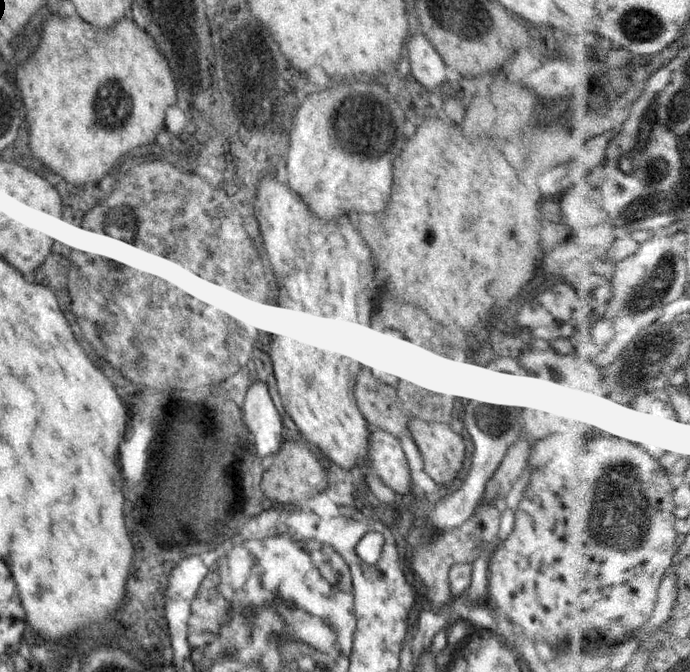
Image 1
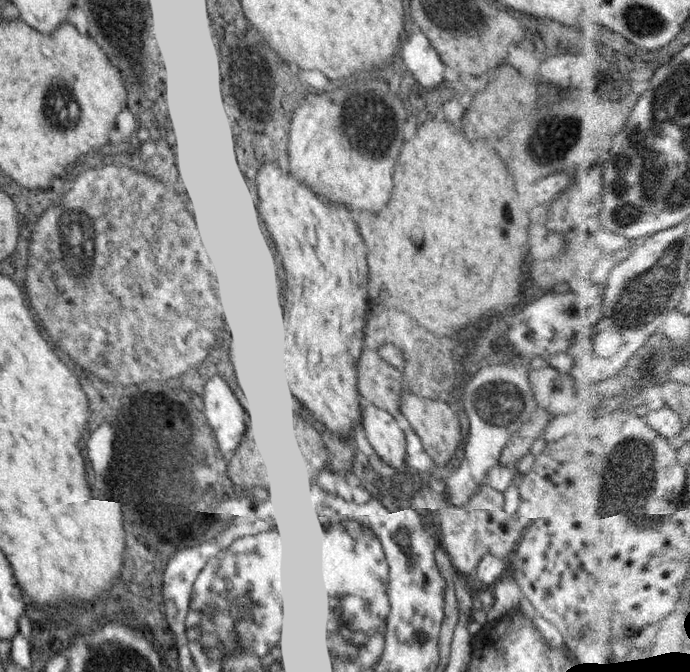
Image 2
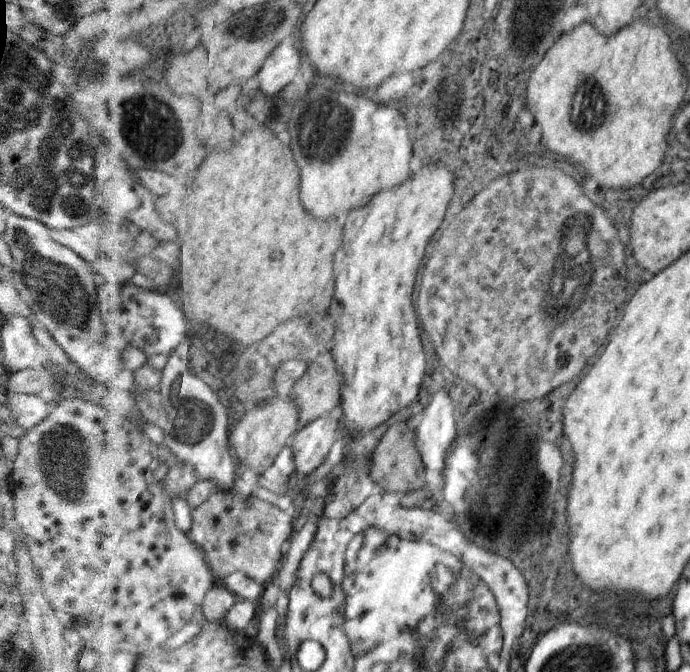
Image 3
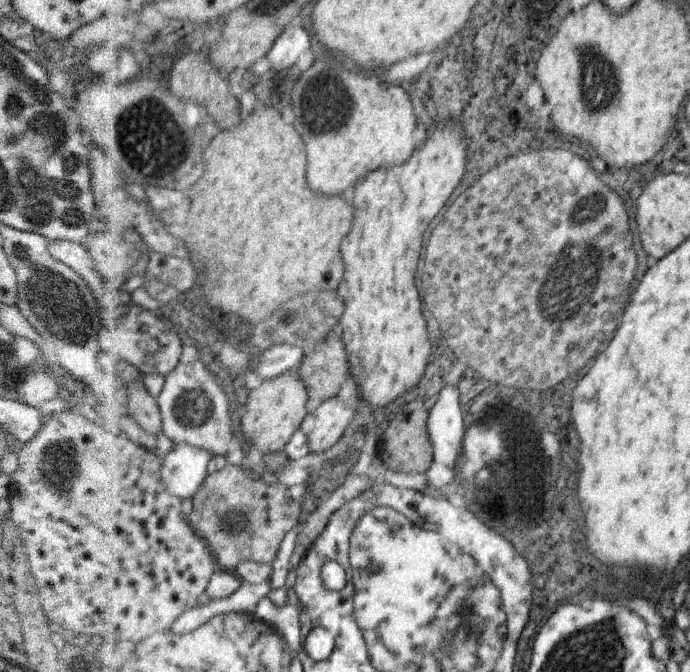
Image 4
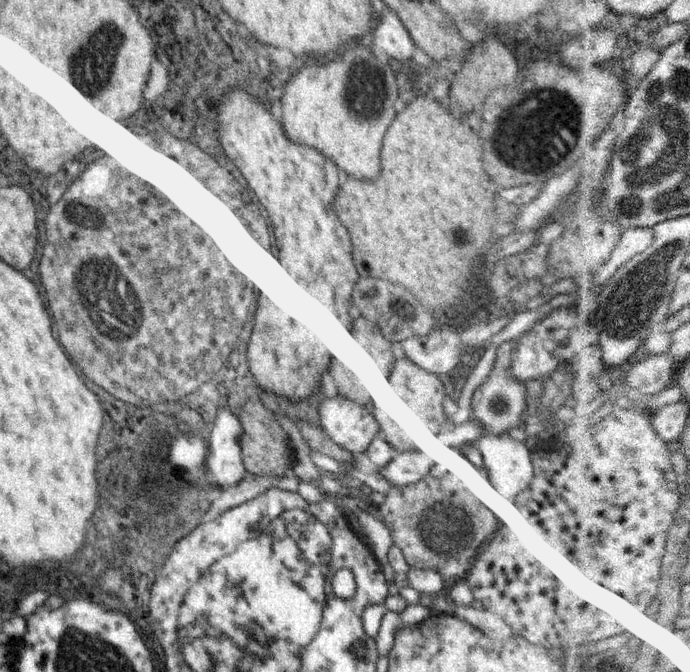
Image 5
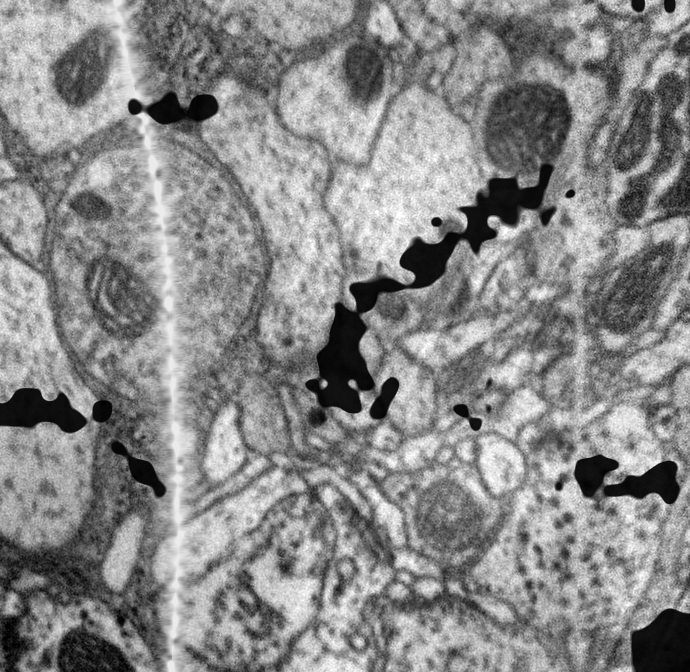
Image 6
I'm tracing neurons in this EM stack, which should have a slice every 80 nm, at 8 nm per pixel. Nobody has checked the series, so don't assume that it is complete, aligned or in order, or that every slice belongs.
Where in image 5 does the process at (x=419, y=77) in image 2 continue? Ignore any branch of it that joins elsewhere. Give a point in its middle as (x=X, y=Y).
(x=390, y=35)

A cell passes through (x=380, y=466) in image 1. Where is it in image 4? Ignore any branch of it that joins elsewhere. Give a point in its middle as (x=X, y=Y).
(x=323, y=426)

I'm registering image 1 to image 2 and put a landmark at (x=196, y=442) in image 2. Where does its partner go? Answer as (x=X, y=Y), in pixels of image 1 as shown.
(x=226, y=454)

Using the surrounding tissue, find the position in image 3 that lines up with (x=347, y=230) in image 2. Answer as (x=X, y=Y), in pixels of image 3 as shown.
(x=346, y=247)

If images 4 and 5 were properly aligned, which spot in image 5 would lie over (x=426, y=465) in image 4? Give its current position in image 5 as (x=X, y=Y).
(x=255, y=474)

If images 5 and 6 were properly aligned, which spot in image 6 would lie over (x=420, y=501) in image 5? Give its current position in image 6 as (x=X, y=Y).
(x=425, y=489)

